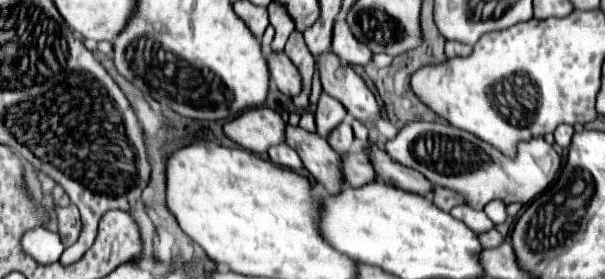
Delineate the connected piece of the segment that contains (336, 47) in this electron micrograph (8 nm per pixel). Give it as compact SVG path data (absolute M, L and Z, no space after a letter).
M337 19L333 23L331 47L333 47L333 53L349 65L367 65L371 61L369 47L365 47L351 35L351 29L347 27L345 19Z

